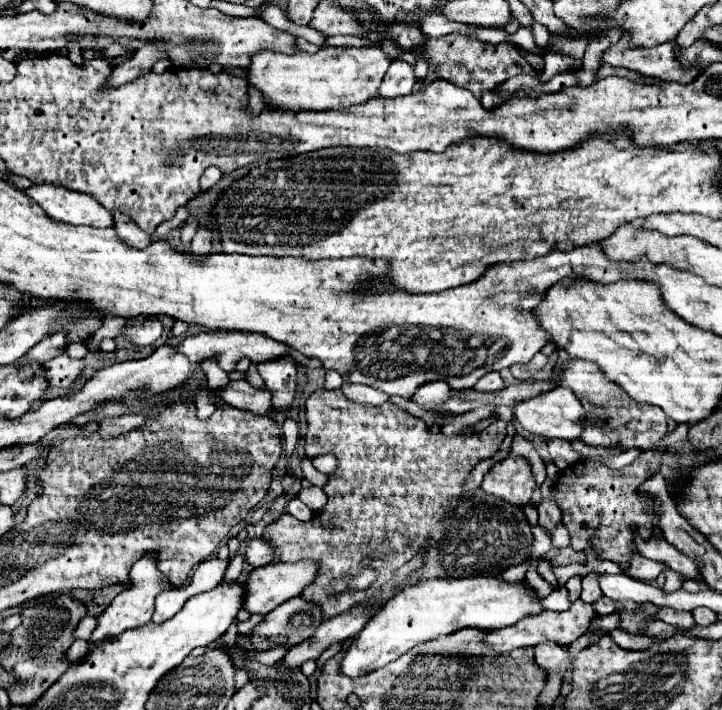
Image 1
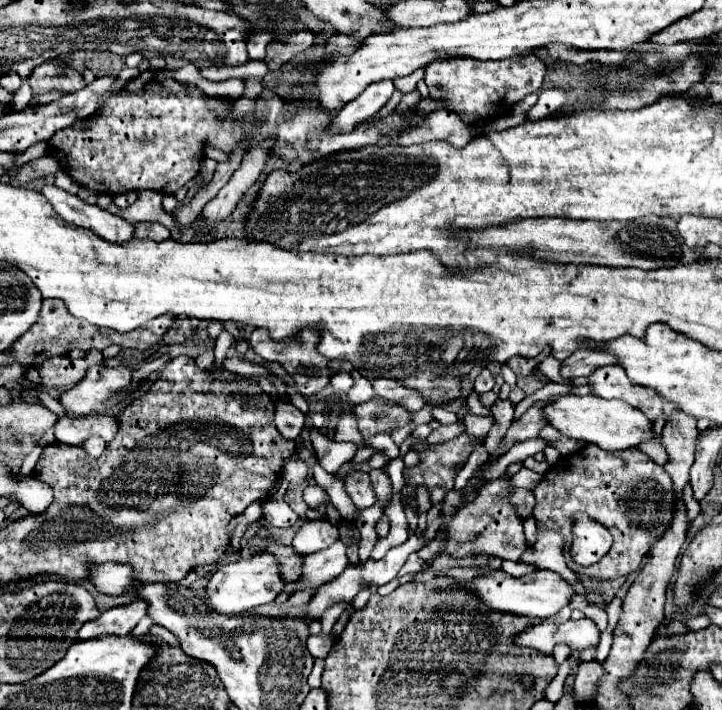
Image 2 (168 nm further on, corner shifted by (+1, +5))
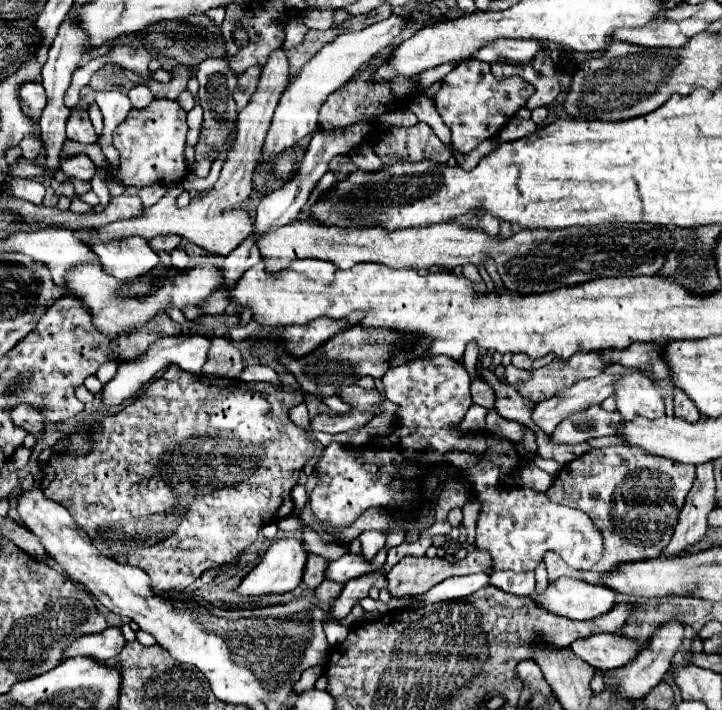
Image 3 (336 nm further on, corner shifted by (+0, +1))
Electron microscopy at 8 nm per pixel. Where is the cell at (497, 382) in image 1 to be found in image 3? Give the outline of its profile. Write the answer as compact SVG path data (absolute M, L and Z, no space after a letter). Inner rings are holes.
M482 379L472 381L472 401L476 405L492 409L494 407L494 389L486 381L482 381Z

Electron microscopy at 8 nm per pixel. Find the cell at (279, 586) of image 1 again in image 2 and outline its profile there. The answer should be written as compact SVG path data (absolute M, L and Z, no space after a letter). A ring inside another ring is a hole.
M337 541L329 549L303 557L305 577L301 577L297 581L297 585L299 585L299 589L319 587L323 583L333 581L333 577L339 577L345 571L345 567L347 567L345 545L341 541Z

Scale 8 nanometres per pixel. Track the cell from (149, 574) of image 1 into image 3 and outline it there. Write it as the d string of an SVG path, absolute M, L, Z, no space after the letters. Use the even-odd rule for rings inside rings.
M108 627L102 633L92 633L92 635L82 635L78 637L62 655L62 659L68 657L76 657L76 655L86 655L86 657L94 657L102 663L106 663L108 659L116 657L122 647L124 647L124 635L120 631L120 627Z

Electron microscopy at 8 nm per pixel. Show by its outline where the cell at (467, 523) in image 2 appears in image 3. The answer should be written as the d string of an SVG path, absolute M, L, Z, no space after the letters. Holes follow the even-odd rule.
M474 549L464 559L452 559L452 557L404 557L400 559L388 573L388 589L392 595L422 595L428 589L432 589L436 583L456 577L456 575L470 575L470 573L490 573L492 561L490 553Z

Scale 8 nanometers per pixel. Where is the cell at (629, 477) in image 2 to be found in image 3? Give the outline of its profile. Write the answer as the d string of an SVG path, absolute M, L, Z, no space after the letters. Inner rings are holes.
M628 445L590 449L584 457L570 461L570 465L564 465L554 477L546 497L554 503L586 511L602 531L606 551L600 569L588 573L570 569L558 553L550 551L544 557L548 577L558 579L568 575L588 583L598 583L606 573L610 573L610 569L614 569L614 565L622 565L622 561L646 561L660 557L664 547L670 543L692 481L694 465L682 465Z

